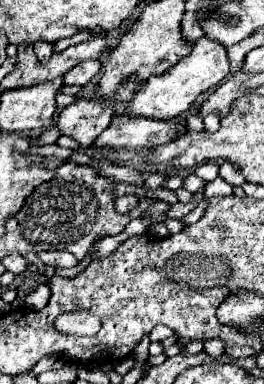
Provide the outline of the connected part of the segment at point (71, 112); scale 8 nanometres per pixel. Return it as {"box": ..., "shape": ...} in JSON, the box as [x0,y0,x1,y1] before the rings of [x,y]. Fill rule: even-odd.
{"box":[58,99,114,147],"shape":[[[80,99],[74,105],[62,109],[58,127],[74,137],[82,147],[90,147],[108,125],[114,115],[114,107],[104,107],[96,99]]]}

